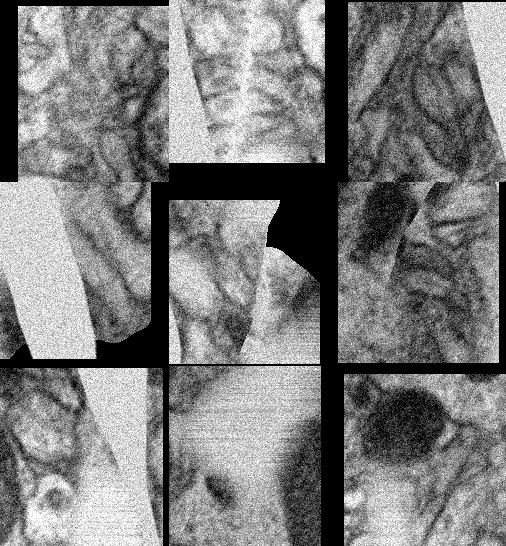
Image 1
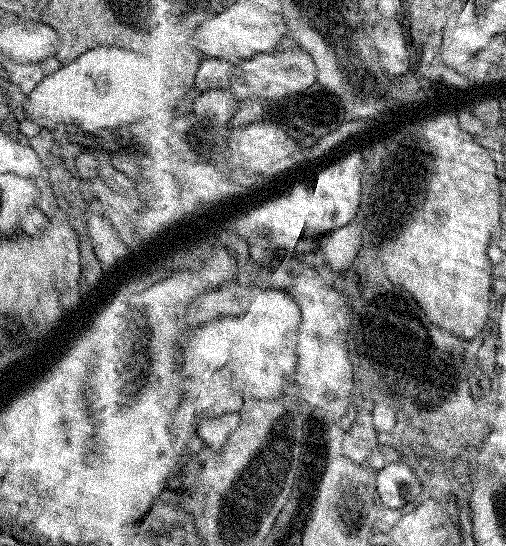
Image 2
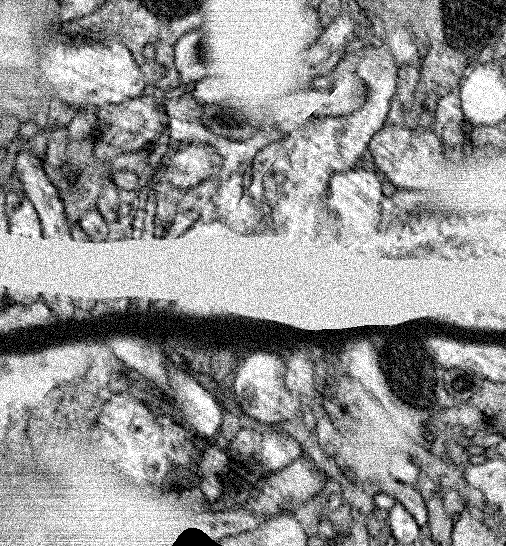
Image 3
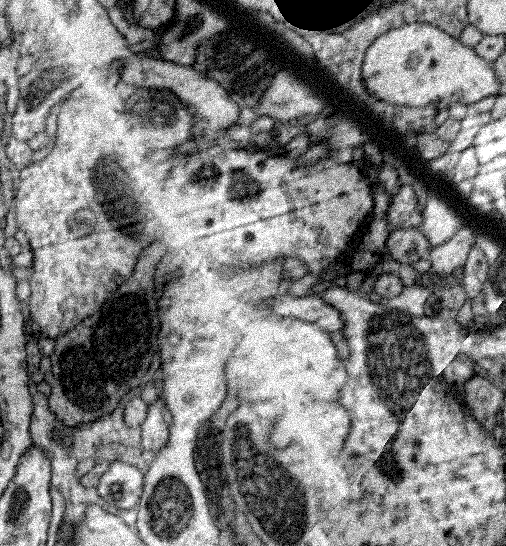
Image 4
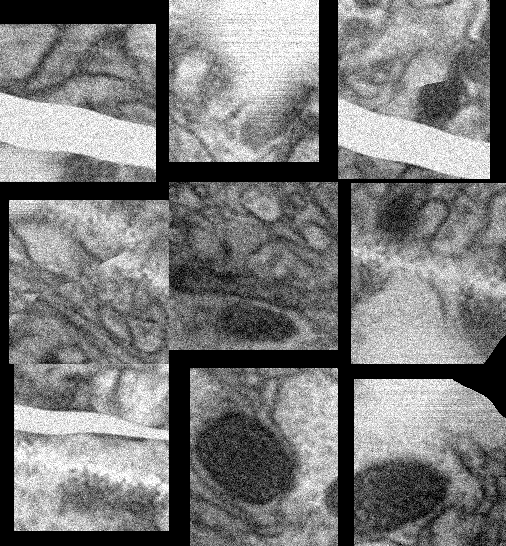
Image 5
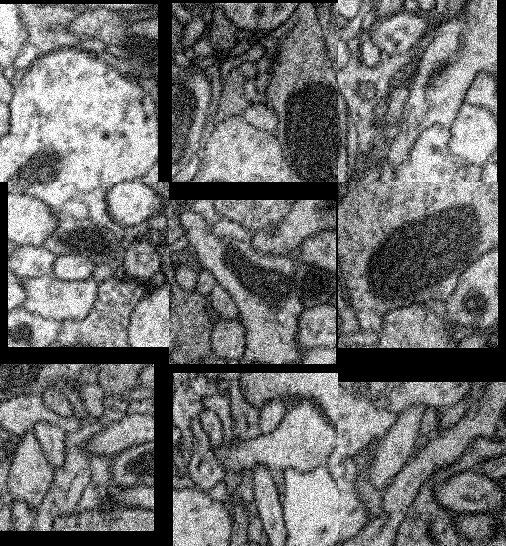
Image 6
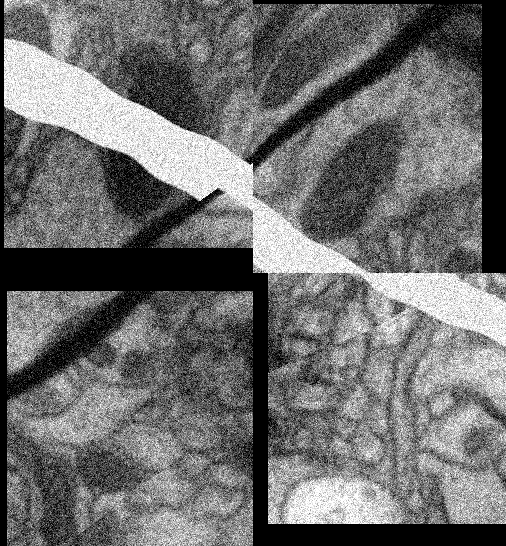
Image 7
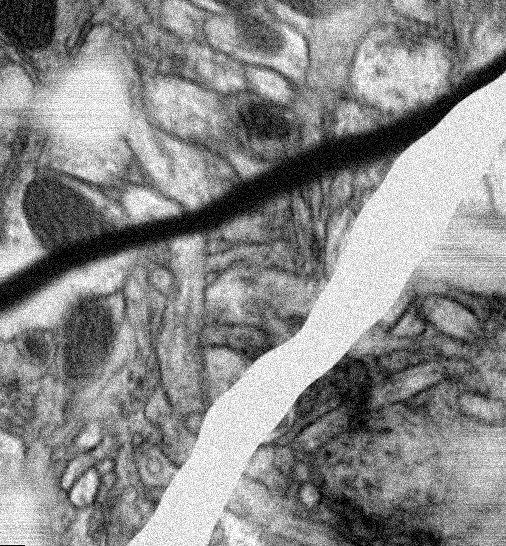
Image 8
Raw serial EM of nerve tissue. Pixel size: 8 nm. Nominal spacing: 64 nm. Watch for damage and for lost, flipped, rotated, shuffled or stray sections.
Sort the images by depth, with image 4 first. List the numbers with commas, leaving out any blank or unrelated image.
4, 2, 7, 5, 6, 1, 8, 3

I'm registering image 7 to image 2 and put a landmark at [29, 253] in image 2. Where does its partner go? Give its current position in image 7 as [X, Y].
[460, 383]

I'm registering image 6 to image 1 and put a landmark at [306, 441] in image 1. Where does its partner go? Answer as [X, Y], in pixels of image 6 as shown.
[386, 274]

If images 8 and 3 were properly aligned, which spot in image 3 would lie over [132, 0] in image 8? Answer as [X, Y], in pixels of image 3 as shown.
[337, 20]

